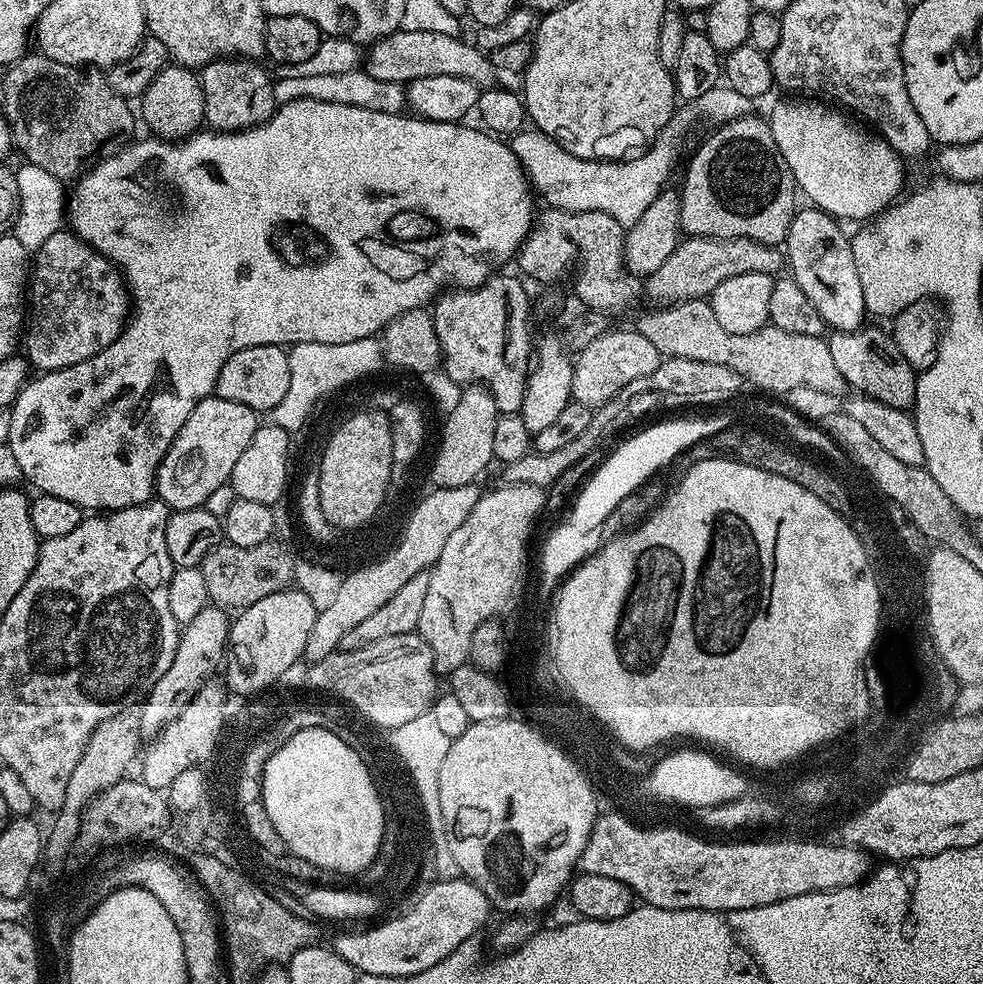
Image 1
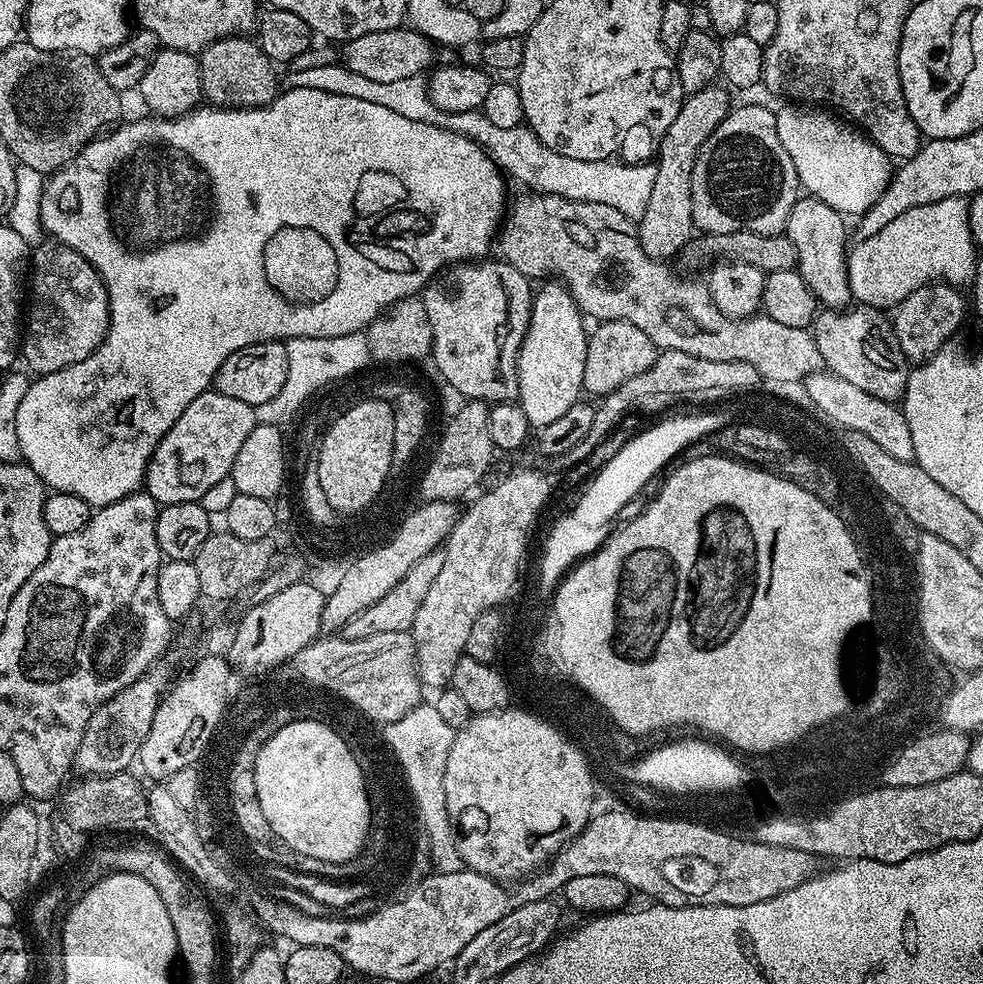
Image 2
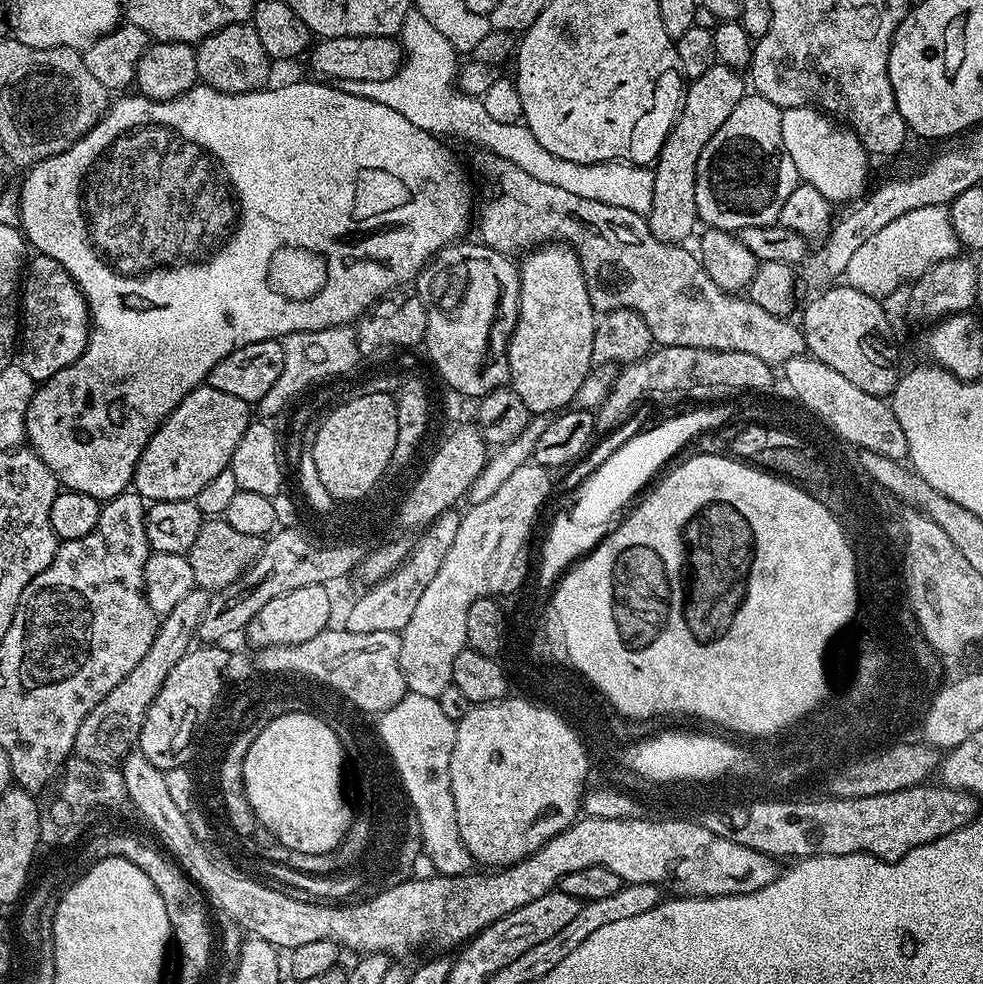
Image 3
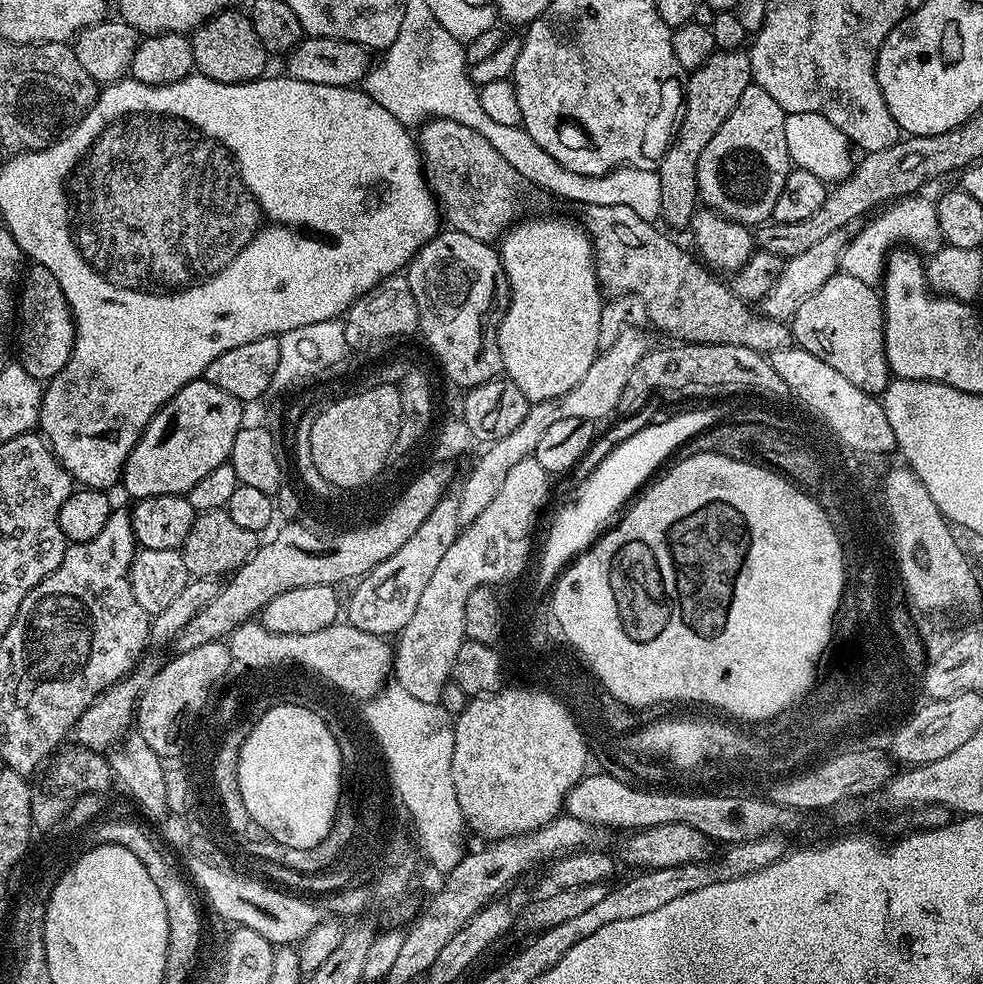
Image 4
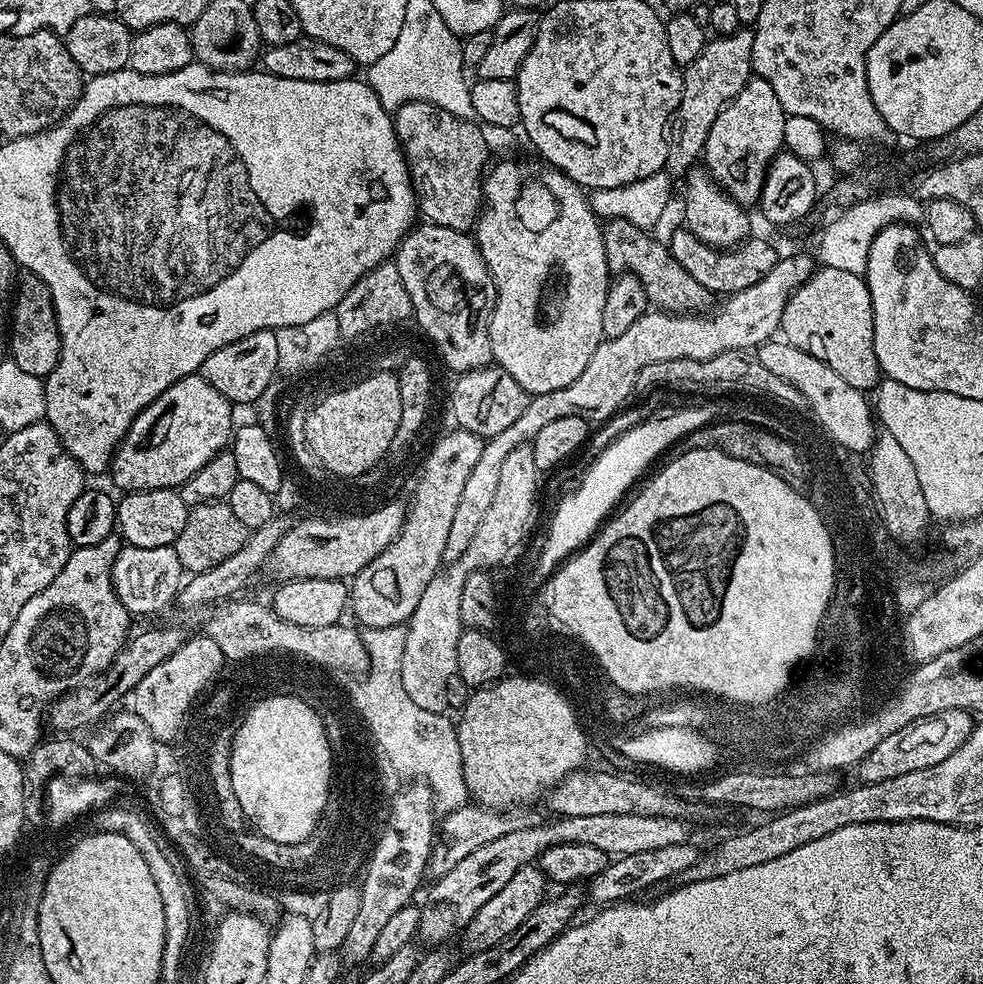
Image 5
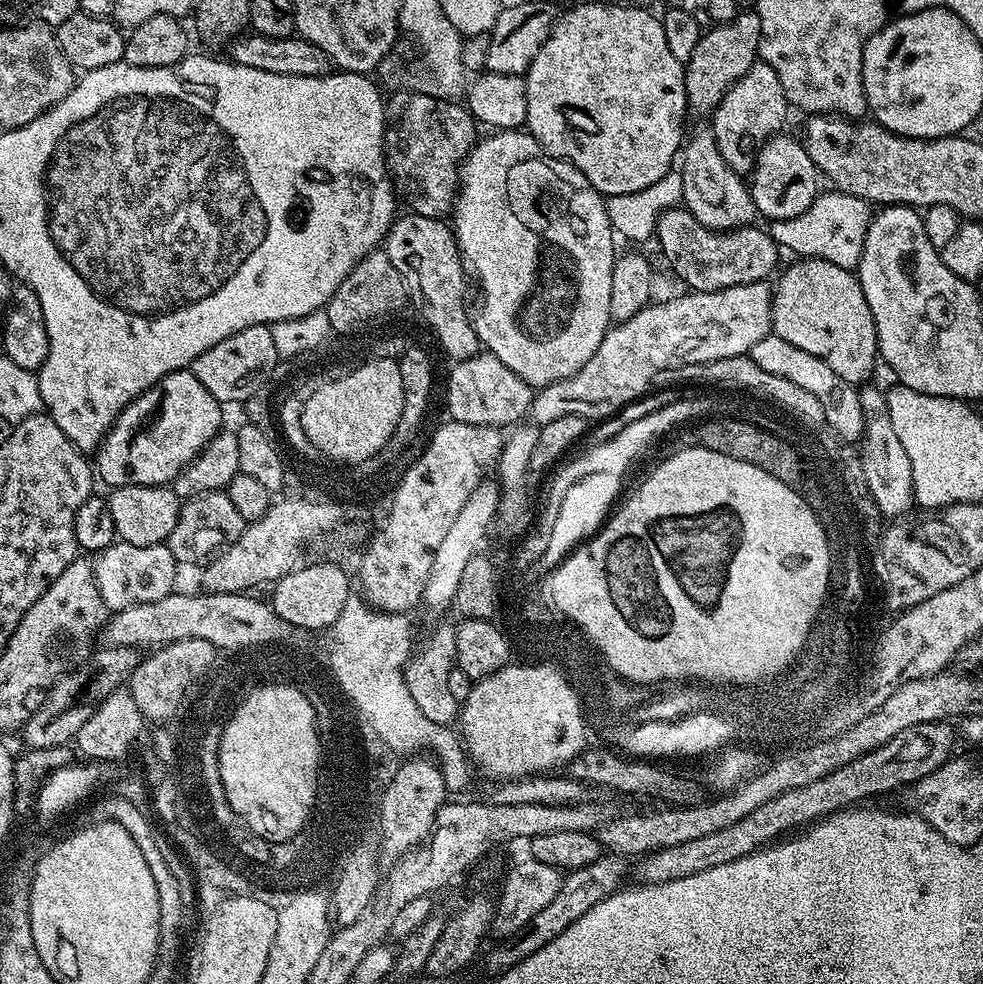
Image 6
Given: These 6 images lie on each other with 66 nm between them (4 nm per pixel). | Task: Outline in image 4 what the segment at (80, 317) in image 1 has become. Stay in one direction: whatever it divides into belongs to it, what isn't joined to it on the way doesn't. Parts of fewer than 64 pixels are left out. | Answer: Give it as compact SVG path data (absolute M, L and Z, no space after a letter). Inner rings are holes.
M32 264L29 269L25 276L23 273L22 283L18 288L18 328L20 324L18 362L26 370L26 374L30 374L35 380L47 382L60 373L62 366L66 366L76 341L76 324L72 321L72 311L62 294L62 286L58 286L54 274L50 274L50 270L46 270L46 266L41 264Z

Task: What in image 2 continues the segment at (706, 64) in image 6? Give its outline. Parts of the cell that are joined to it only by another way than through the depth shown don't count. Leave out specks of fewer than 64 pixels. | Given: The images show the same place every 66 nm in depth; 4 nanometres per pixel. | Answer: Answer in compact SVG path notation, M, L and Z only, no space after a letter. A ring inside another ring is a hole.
M724 86L703 88L691 93L684 105L678 110L678 118L670 122L670 130L660 139L654 163L654 186L650 190L650 202L646 202L646 210L638 218L638 235L642 250L655 260L671 261L684 247L694 240L692 222L692 179L694 178L694 162L710 134L726 119L730 111L728 104L729 89Z

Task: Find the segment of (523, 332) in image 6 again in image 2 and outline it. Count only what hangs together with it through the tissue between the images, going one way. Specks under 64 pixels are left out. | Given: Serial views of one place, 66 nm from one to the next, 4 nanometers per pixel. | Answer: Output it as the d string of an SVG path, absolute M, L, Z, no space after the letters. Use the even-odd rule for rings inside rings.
M560 282L541 284L544 285L540 293L532 300L532 313L528 316L528 329L520 344L520 353L516 360L514 356L518 403L529 425L536 430L550 426L550 422L555 422L581 399L584 392L586 346L590 335L589 329L584 329L585 317L567 287Z

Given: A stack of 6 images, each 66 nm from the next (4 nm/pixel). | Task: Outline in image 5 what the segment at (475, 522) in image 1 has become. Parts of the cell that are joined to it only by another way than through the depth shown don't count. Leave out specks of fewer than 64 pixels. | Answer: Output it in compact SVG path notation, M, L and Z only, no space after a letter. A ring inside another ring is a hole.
M520 444L506 458L502 465L502 475L498 490L486 518L482 518L470 546L457 560L451 561L446 570L437 572L436 577L426 586L422 599L406 625L406 646L402 650L402 684L411 693L412 701L422 710L444 712L446 702L446 682L456 675L458 666L458 642L460 632L460 607L462 586L470 574L486 570L496 561L503 561L525 547L528 535L536 524L536 495L540 492L542 473L534 463L534 450L531 444Z

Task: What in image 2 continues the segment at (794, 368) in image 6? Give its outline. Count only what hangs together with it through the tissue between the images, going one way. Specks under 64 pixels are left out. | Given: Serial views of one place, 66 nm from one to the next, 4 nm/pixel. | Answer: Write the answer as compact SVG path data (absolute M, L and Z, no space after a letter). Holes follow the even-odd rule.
M827 370L812 373L807 380L803 381L802 388L808 391L808 396L812 399L813 406L822 415L829 416L834 423L841 424L841 429L866 434L866 438L878 442L878 446L882 446L882 450L887 450L890 454L894 454L894 458L902 458L902 462L915 461L914 437L910 434L910 426L904 417L903 407L886 402L882 398L874 398L874 394L866 394L866 390L858 390L858 386L853 386L851 382L846 382Z

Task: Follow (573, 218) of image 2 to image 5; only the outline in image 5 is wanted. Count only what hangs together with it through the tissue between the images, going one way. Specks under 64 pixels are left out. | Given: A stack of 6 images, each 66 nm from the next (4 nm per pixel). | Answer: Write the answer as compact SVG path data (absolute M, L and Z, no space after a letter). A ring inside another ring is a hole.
M406 102L394 113L396 137L404 150L404 160L408 164L408 177L412 179L412 190L416 193L416 207L425 221L446 226L450 230L471 233L482 211L484 203L484 178L489 167L490 149L484 129L476 120L458 118L442 106L430 102ZM609 220L603 225L604 245L606 246L606 262L608 263L608 271L612 274L627 274L637 276L642 282L642 286L646 290L649 301L657 309L671 312L673 314L700 314L705 311L704 308L710 299L710 293L706 286L702 286L698 282L698 278L694 278L694 274L687 272L681 264L672 257L671 247L667 243L664 244L660 240L652 237L651 231L634 226L625 220Z

